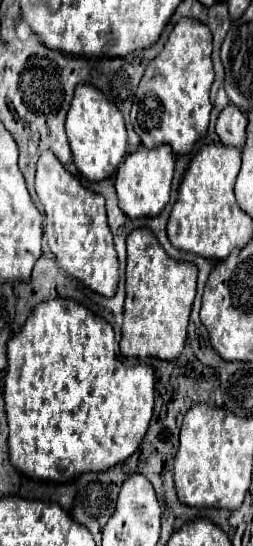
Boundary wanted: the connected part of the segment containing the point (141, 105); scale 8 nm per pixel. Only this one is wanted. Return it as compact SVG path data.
M190 17L176 23L162 53L152 59L140 79L130 121L146 147L168 143L176 155L190 153L194 143L206 135L210 123L210 87L214 83L212 69L212 33Z

